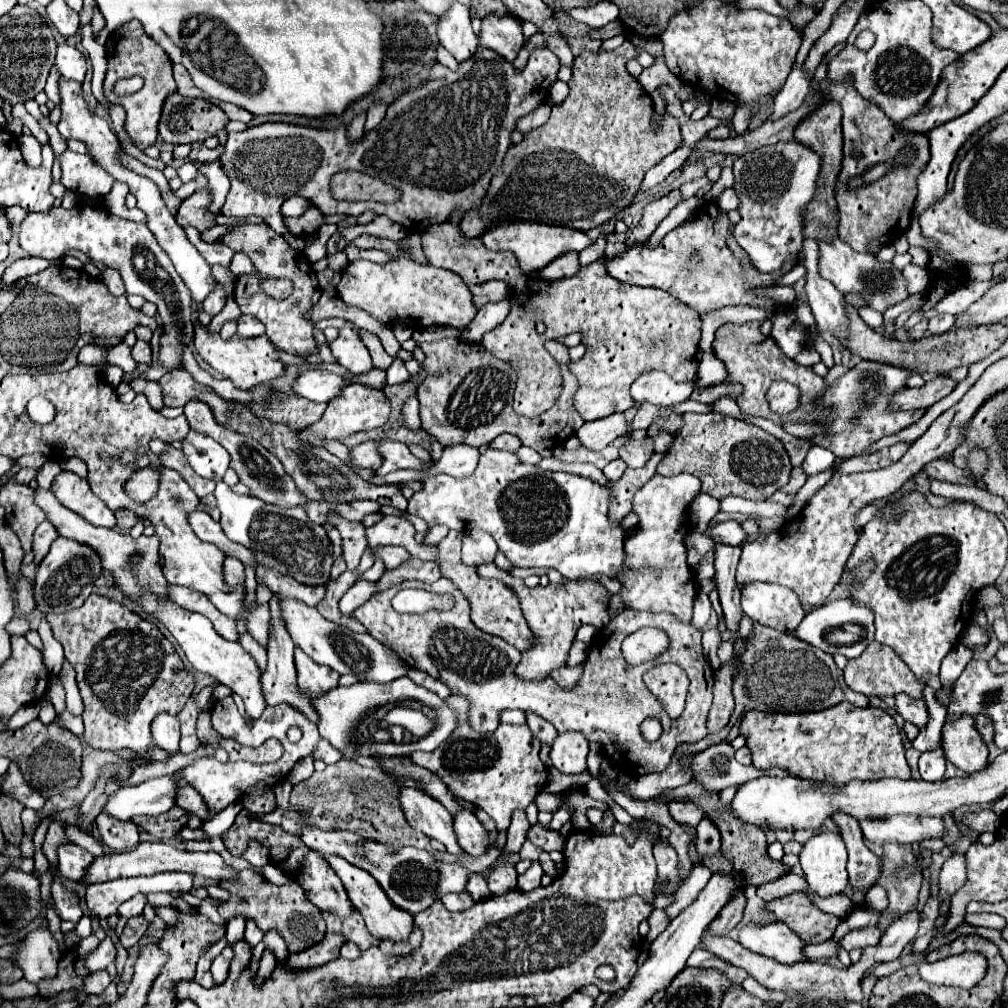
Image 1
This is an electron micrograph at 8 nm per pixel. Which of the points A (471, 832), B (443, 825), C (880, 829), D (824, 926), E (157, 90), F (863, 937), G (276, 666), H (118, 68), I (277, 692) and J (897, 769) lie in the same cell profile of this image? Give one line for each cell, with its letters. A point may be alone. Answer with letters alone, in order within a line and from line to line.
A
B
C
D
E H
F
G I
J

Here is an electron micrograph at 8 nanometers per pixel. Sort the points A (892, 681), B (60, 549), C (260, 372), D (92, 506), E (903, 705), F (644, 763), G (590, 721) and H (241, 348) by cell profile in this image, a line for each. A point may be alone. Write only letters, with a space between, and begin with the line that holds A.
A
B
C H
D
E
F G

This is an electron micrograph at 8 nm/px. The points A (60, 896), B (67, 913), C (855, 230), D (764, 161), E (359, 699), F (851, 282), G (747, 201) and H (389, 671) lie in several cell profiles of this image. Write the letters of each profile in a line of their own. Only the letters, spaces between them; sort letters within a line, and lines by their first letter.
A B
C
D G
E
F
H

